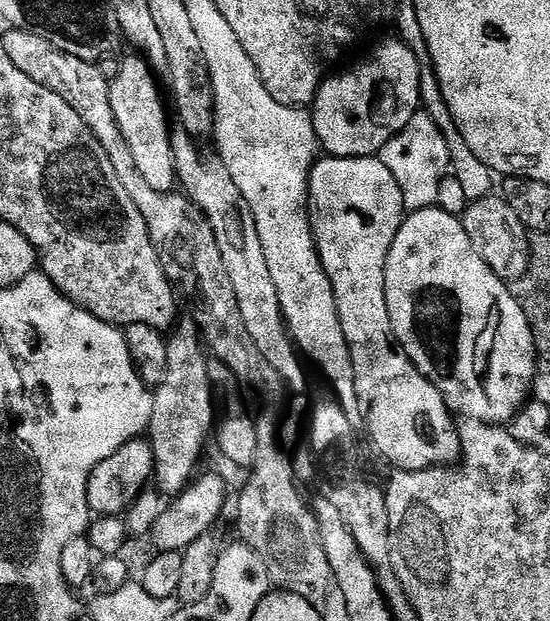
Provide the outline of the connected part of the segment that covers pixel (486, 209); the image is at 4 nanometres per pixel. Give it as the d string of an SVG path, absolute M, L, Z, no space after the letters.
M501 196L476 198L469 203L461 214L462 227L468 232L468 240L472 240L472 248L492 268L497 278L507 284L517 283L526 274L530 263L530 240L525 224L512 212L512 208Z

